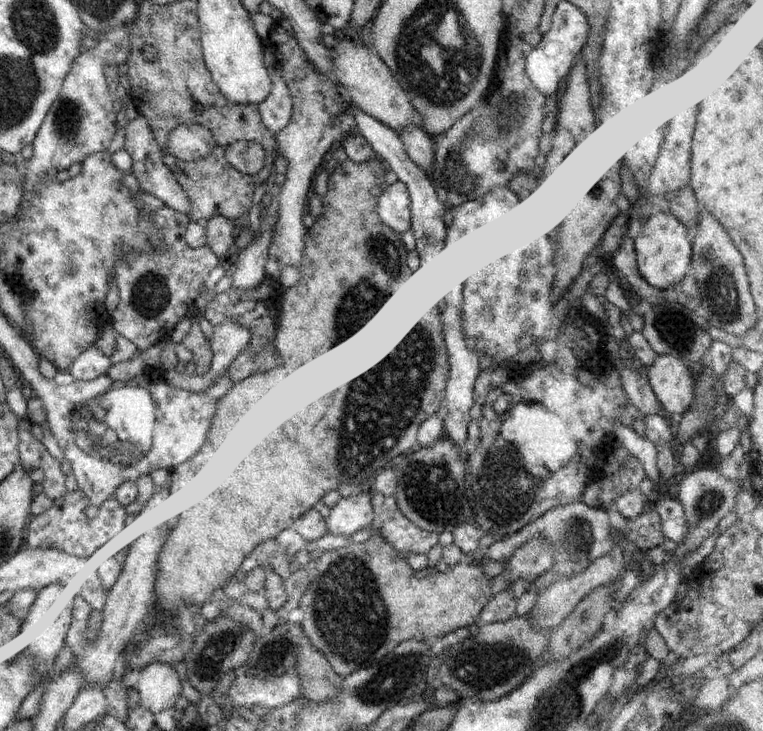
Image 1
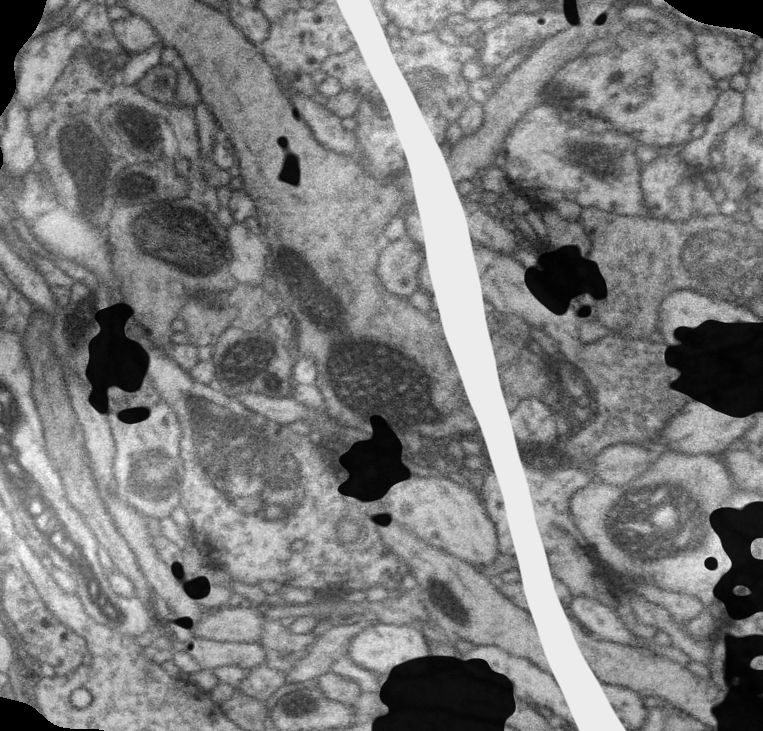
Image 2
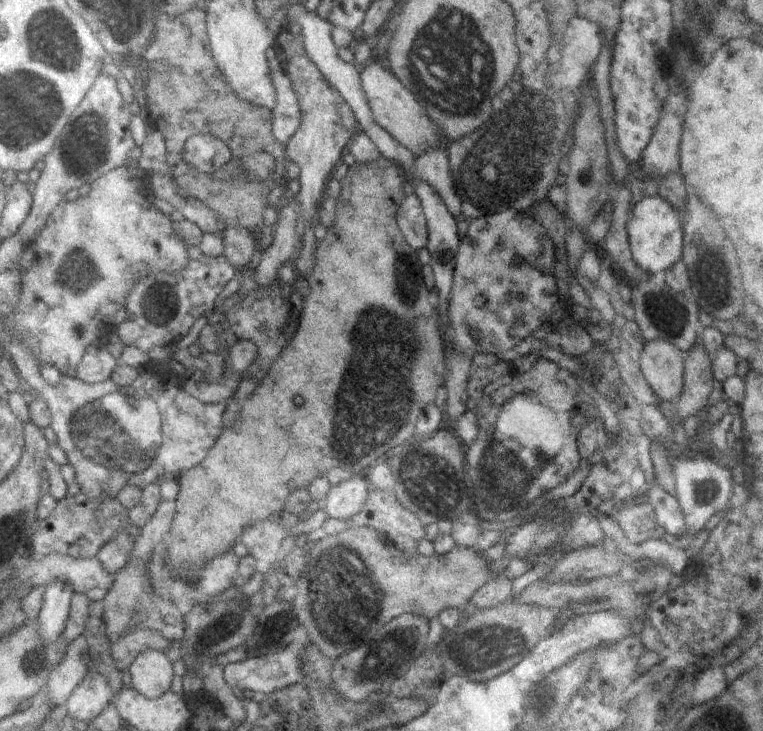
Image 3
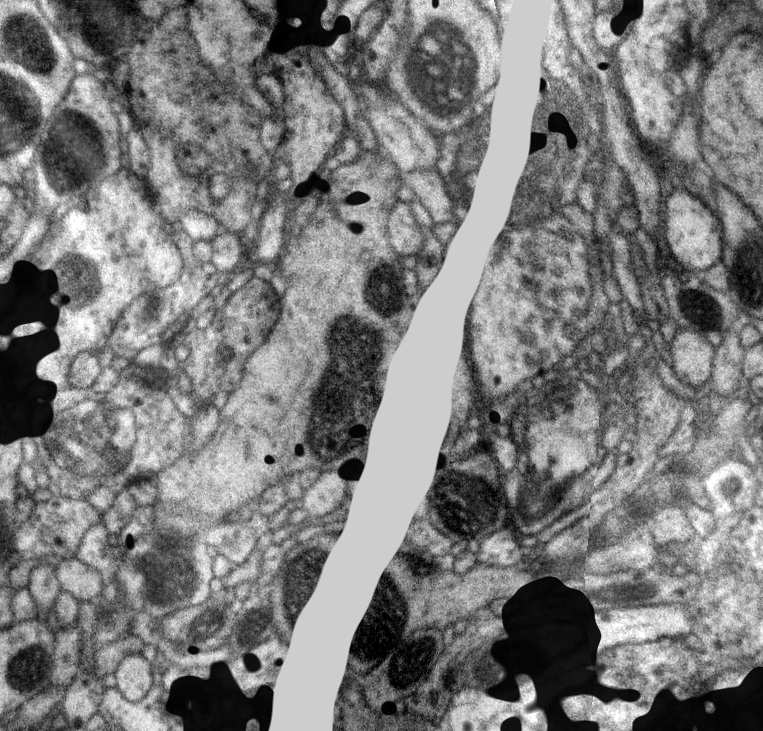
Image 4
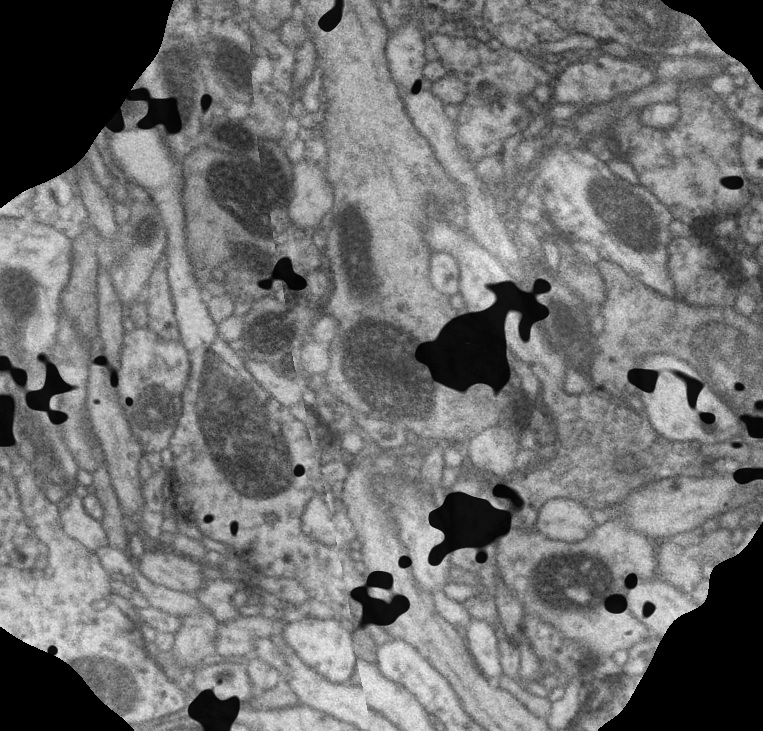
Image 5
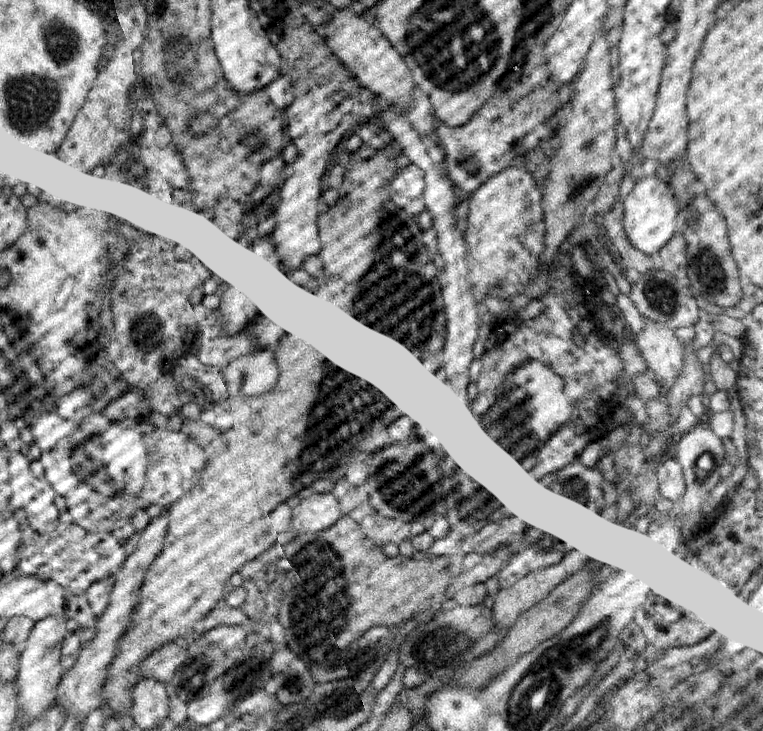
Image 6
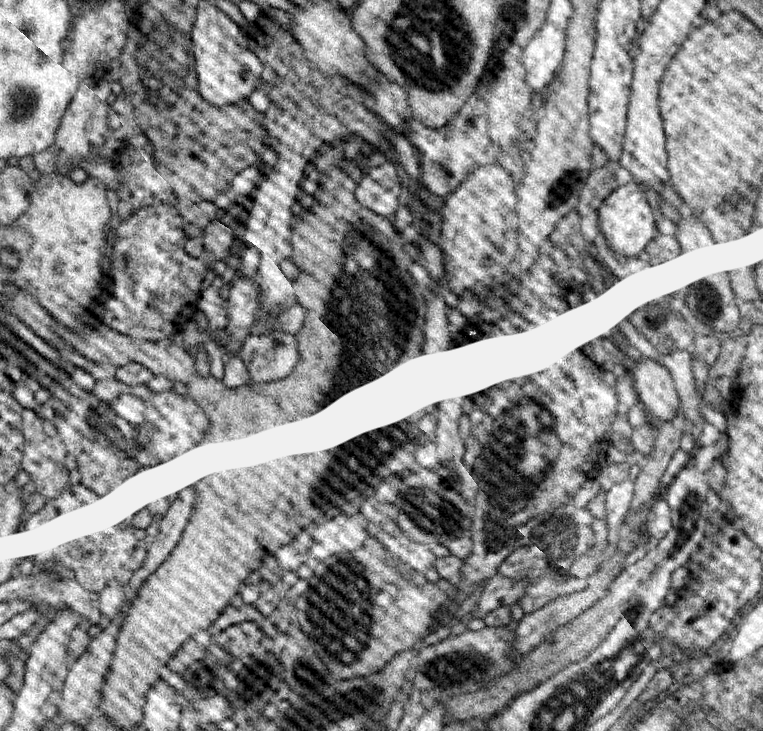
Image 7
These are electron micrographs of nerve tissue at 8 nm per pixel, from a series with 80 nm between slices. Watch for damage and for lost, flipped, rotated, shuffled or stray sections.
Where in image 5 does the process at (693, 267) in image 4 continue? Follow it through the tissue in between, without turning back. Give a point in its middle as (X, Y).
(326, 647)

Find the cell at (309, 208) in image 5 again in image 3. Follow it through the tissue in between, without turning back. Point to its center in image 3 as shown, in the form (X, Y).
(345, 501)

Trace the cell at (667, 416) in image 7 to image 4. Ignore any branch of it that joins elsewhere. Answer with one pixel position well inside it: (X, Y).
(693, 359)

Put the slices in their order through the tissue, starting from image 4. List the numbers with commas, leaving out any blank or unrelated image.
4, 3, 1, 6, 7, 2, 5

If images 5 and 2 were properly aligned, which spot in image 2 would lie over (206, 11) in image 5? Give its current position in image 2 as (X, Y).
(89, 73)

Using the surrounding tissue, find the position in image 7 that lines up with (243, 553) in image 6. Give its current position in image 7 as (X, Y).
(263, 546)

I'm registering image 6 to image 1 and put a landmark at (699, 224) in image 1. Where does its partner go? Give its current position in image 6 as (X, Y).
(690, 185)

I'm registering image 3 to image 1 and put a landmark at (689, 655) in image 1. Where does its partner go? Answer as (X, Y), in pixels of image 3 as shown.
(683, 648)

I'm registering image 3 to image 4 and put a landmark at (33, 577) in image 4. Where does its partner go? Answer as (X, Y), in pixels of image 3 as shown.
(53, 572)

